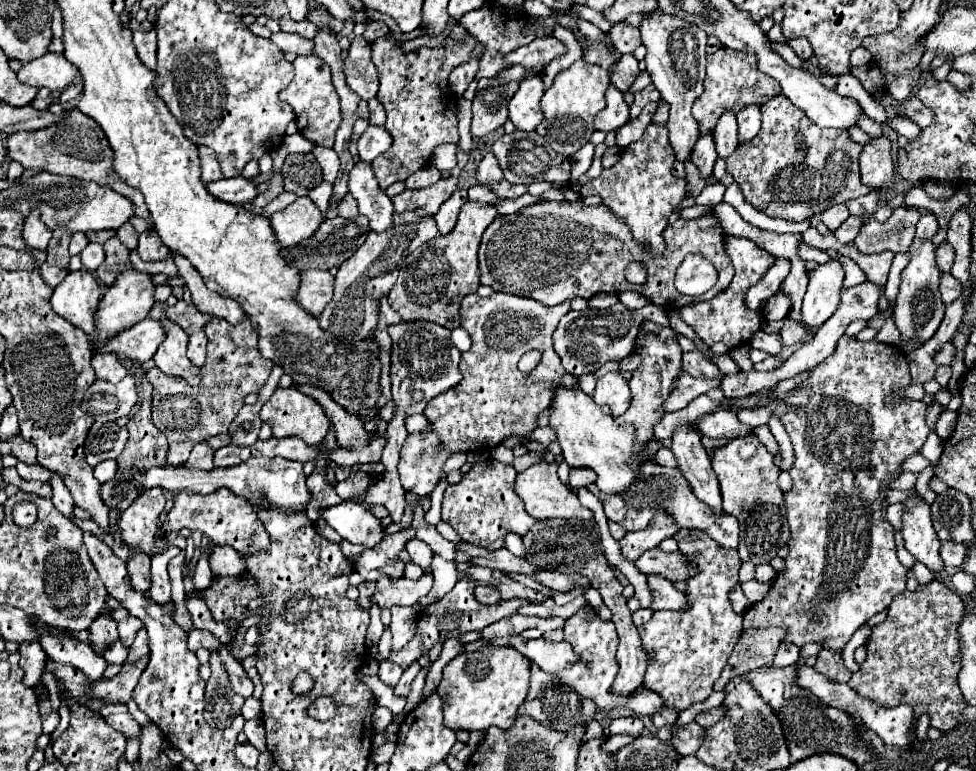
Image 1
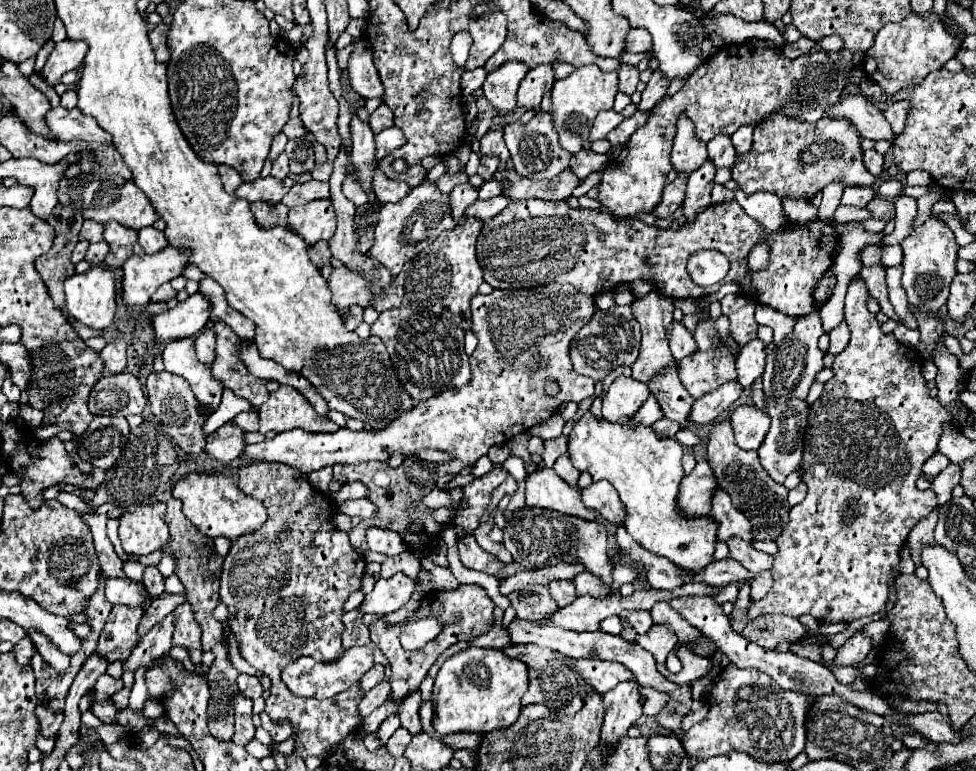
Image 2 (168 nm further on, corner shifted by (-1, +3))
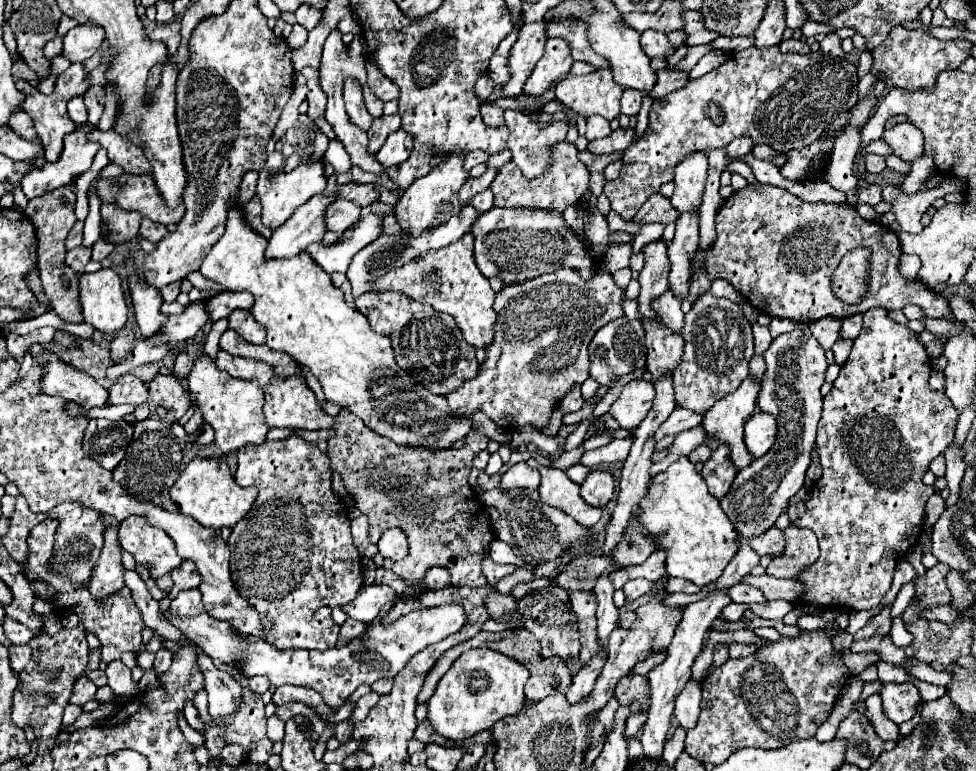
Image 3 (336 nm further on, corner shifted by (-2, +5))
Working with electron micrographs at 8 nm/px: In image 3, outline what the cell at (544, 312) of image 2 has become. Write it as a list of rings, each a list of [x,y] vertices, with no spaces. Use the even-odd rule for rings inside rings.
[[[560,268],[558,272],[550,272],[522,284],[504,286],[496,294],[494,302],[498,322],[494,326],[494,342],[486,348],[486,362],[480,366],[480,372],[474,380],[464,382],[458,390],[446,396],[450,408],[458,416],[474,416],[478,410],[482,410],[506,432],[514,432],[526,424],[538,430],[548,428],[550,416],[564,394],[574,384],[582,384],[590,376],[590,340],[598,328],[624,316],[624,300],[624,290],[614,284],[610,272],[606,270],[598,272],[598,276],[590,276],[590,280],[582,280],[574,268]]]

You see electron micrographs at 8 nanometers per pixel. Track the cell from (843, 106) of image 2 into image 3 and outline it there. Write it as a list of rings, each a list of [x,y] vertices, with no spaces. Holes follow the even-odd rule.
[[[910,122],[898,124],[890,130],[886,130],[882,138],[892,146],[894,154],[900,156],[902,160],[914,162],[914,160],[922,158],[924,138],[922,138],[922,132],[914,124],[910,124]]]

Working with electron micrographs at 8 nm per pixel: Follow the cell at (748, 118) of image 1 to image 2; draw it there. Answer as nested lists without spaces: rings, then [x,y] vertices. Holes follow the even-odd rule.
[[[741,126],[741,130],[735,130],[731,142],[737,152],[747,152],[753,142],[753,126]]]

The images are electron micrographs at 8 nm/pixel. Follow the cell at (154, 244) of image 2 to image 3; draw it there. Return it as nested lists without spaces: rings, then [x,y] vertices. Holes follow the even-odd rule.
[[[142,218],[142,224],[140,224],[140,236],[142,236],[142,238],[146,238],[146,240],[150,240],[150,242],[158,242],[158,240],[162,240],[166,234],[168,234],[166,226]]]

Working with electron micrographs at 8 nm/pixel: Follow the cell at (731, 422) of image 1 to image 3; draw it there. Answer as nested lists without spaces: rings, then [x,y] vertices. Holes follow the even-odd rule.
[[[756,412],[752,414],[752,418],[746,422],[744,426],[744,442],[748,452],[758,458],[764,456],[776,440],[776,420],[770,414],[764,412]]]

